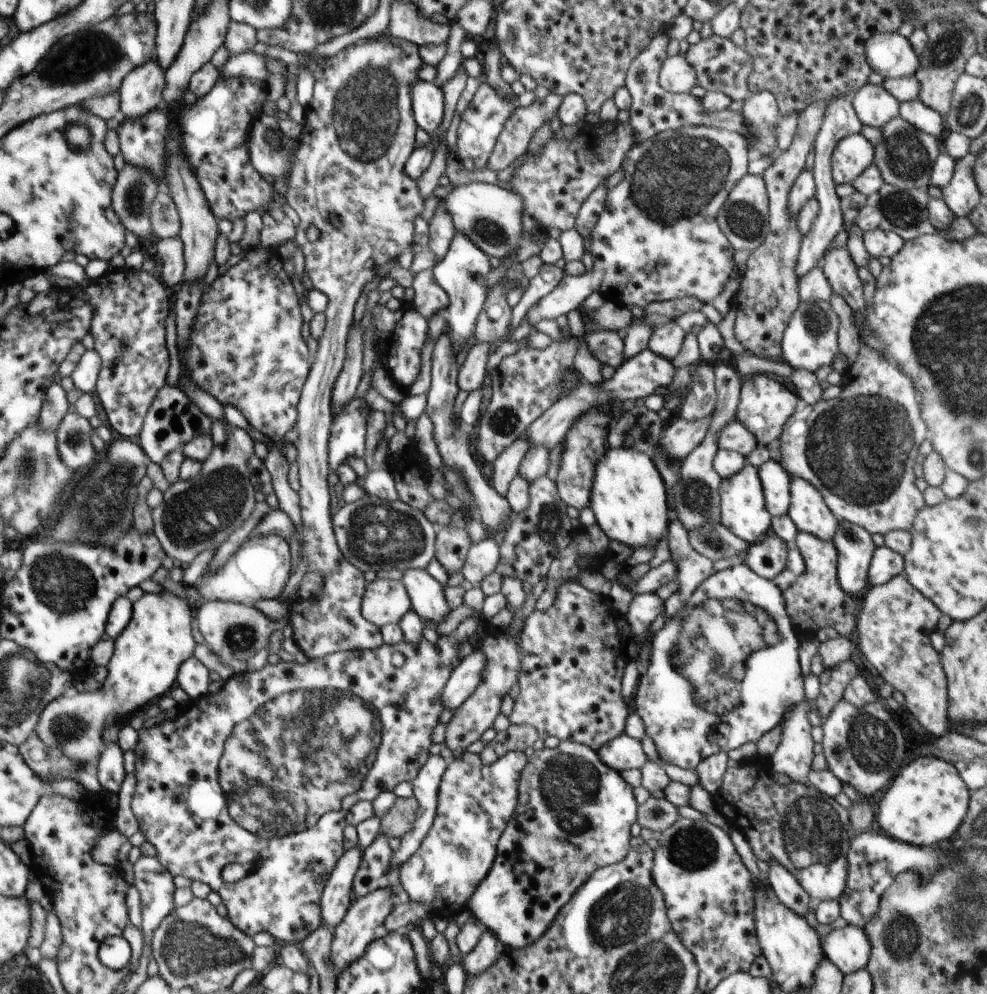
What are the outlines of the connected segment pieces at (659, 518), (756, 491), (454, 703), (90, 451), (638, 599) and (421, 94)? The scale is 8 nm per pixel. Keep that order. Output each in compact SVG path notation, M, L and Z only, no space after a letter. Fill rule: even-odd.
M607 448L595 468L589 507L595 514L596 524L610 540L618 540L622 544L631 546L634 550L640 548L640 546L655 550L658 540L667 536L667 528L671 519L668 500L665 482L651 457L634 449Z
M747 461L744 468L734 476L723 479L720 483L719 493L721 496L721 523L735 534L738 538L752 545L767 534L771 533L771 514L765 503L765 494L760 482L758 467L754 467Z
M474 649L464 657L452 674L442 691L442 702L445 708L457 709L478 688L483 679L487 658L484 651Z
M68 413L65 419L60 423L57 430L58 449L62 460L68 467L72 467L73 471L79 472L82 468L87 469L96 461L99 456L98 451L90 442L90 436L96 433L90 426L90 421L78 413Z
M640 593L633 596L628 613L624 616L631 628L633 638L638 642L646 638L651 624L663 614L664 601L658 593Z
M419 80L412 85L412 110L417 125L429 135L436 132L444 116L444 93L440 86Z

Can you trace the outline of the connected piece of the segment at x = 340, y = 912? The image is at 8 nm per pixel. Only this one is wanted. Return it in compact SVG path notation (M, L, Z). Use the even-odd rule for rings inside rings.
M354 846L343 852L325 884L320 906L325 925L336 928L354 901L353 880L361 865L363 850Z

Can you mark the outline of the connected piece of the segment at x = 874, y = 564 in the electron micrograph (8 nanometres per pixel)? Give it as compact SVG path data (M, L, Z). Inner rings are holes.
M886 546L876 547L867 574L868 582L872 586L886 584L896 575L904 574L904 567L905 560L899 552Z

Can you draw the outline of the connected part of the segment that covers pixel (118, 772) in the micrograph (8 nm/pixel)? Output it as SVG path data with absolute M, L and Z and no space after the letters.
M108 740L102 758L93 768L102 790L106 793L118 794L123 786L124 779L127 778L128 772L125 769L124 753L118 742L114 743Z

